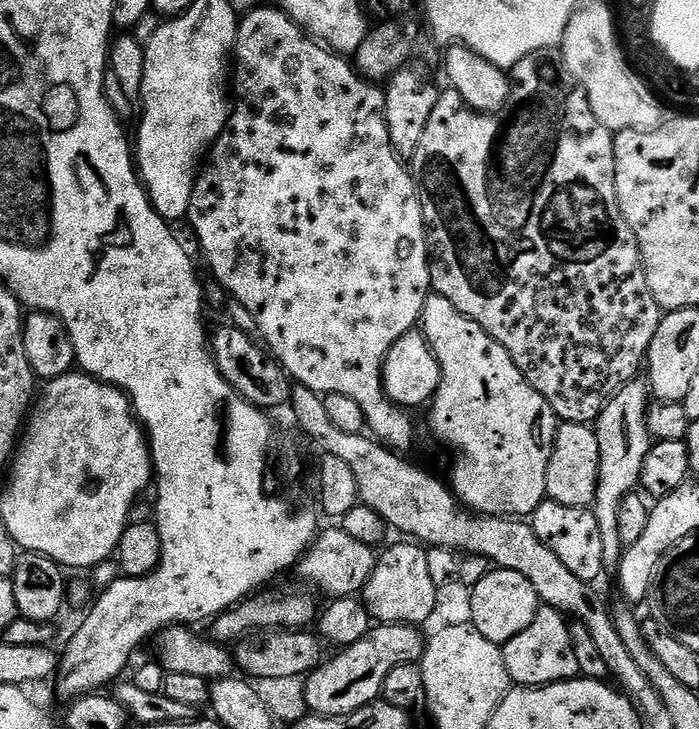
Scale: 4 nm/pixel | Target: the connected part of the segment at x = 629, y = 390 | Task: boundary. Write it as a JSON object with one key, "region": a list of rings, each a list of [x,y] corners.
{"region":[[[633,382],[611,393],[607,404],[600,411],[600,417],[594,421],[600,451],[594,511],[598,518],[598,527],[602,529],[602,558],[605,569],[608,570],[619,567],[625,552],[622,537],[618,534],[618,510],[622,510],[622,498],[637,491],[640,467],[654,443],[648,432],[649,407],[650,389],[647,383]]]}

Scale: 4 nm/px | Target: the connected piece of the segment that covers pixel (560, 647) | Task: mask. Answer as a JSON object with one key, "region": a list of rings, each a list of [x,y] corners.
{"region":[[[541,606],[534,622],[530,622],[530,626],[522,630],[522,634],[514,634],[514,638],[503,644],[502,649],[506,670],[509,671],[513,685],[542,688],[546,684],[557,684],[580,676],[578,658],[574,656],[574,646],[570,638],[569,621],[557,608]]]}

